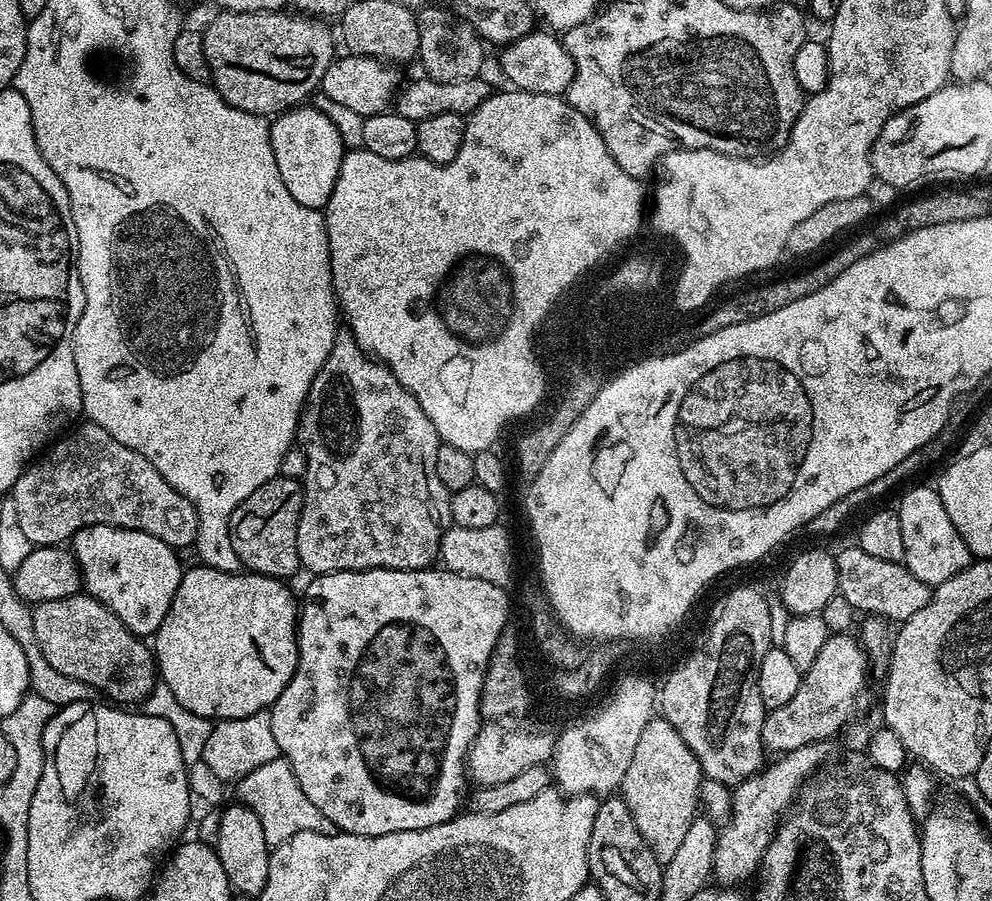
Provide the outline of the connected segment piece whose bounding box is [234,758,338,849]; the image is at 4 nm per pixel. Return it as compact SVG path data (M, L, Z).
M277 758L266 762L266 766L258 766L250 774L246 774L241 780L235 781L234 788L238 795L239 803L245 804L254 814L258 814L258 822L262 822L262 830L266 834L266 842L269 849L274 849L279 844L285 844L294 834L299 832L321 832L327 836L337 835L338 830L310 798L298 786L298 778L290 766L290 762L283 758Z

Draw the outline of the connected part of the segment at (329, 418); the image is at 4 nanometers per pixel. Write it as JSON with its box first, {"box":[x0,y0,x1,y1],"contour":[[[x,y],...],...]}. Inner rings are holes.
{"box":[298,335,452,574],"contour":[[[337,335],[325,364],[312,379],[308,396],[304,399],[304,407],[300,409],[298,444],[306,454],[306,470],[302,477],[304,505],[300,511],[300,521],[298,522],[298,558],[301,569],[309,568],[309,573],[312,574],[365,572],[371,568],[389,568],[399,572],[422,572],[431,569],[437,563],[442,538],[452,524],[452,515],[450,514],[452,493],[446,490],[446,486],[442,486],[442,482],[438,482],[438,474],[434,474],[434,458],[438,455],[438,446],[441,443],[438,430],[434,430],[434,422],[430,422],[430,418],[426,418],[426,414],[422,410],[422,406],[418,406],[414,394],[410,394],[410,390],[406,390],[406,386],[402,386],[402,382],[398,382],[396,375],[385,364],[363,352],[351,335]]]}

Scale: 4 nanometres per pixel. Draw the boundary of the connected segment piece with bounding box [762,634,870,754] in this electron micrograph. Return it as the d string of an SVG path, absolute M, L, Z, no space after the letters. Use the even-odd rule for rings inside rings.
M829 635L826 646L822 646L818 658L809 668L803 669L794 698L790 698L786 706L773 708L765 715L762 722L762 742L765 749L772 754L783 754L790 750L798 750L798 746L831 741L830 738L835 732L842 731L851 722L852 715L860 704L860 695L864 692L864 679L868 676L868 663L870 657L855 635Z

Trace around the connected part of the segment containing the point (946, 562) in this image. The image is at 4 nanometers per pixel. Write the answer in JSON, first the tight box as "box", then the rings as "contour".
{"box":[898,487,973,586],"contour":[[[935,487],[910,489],[898,503],[898,511],[904,547],[902,563],[919,581],[935,586],[954,578],[954,574],[973,563],[972,551],[962,542],[962,534],[954,530],[954,522],[950,522],[950,514],[946,514],[946,506],[942,506]]]}

